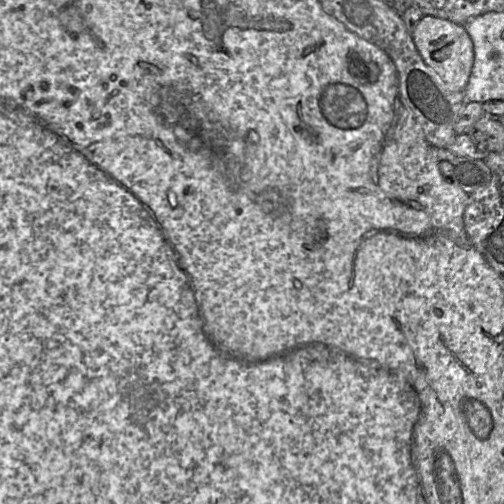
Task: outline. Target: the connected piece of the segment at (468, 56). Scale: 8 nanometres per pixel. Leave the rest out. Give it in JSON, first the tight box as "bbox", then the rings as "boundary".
{"bbox":[412,16,474,89],"boundary":[[[423,16],[412,31],[414,44],[423,61],[455,89],[465,89],[474,63],[474,47],[463,25],[435,16]]]}

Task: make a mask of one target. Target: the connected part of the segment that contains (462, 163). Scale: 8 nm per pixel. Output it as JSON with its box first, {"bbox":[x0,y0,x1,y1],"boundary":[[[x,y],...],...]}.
{"bbox":[433,146,494,195],"boundary":[[[434,146],[433,153],[442,176],[468,195],[488,184],[494,174],[483,160],[462,157]]]}

